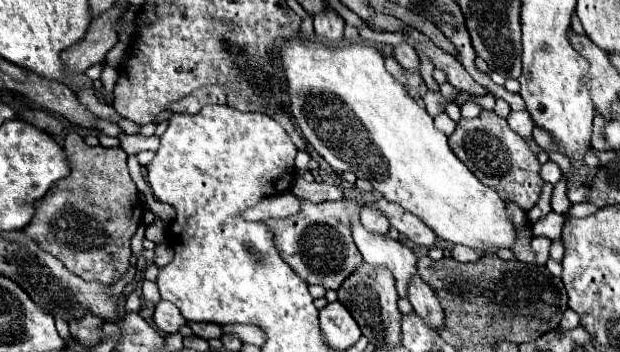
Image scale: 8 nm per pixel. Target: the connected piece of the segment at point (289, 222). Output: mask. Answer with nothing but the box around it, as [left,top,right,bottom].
[263,199,363,289]

